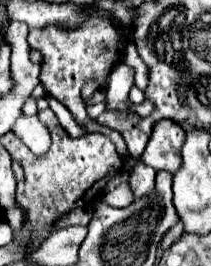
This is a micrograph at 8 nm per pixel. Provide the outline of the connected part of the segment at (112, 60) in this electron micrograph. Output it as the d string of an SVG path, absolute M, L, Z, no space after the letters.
M86 16L84 26L78 30L60 30L60 28L52 28L52 26L46 26L40 30L34 28L34 30L30 30L27 41L30 42L32 48L40 50L44 56L40 82L46 88L48 96L62 102L74 114L74 118L90 133L92 130L87 124L90 122L85 121L87 117L84 117L84 102L80 102L80 90L86 80L96 80L100 84L100 88L108 86L108 72L122 58L124 38L120 36L120 32L106 18Z

